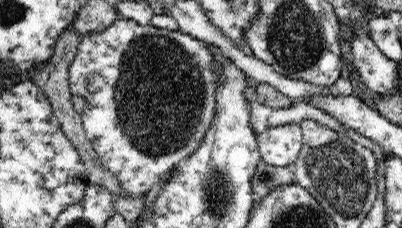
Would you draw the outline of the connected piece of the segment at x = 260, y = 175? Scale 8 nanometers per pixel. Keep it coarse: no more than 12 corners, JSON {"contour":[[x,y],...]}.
{"contour":[[262,161],[252,177],[255,206],[269,191],[297,183],[287,167]]}

